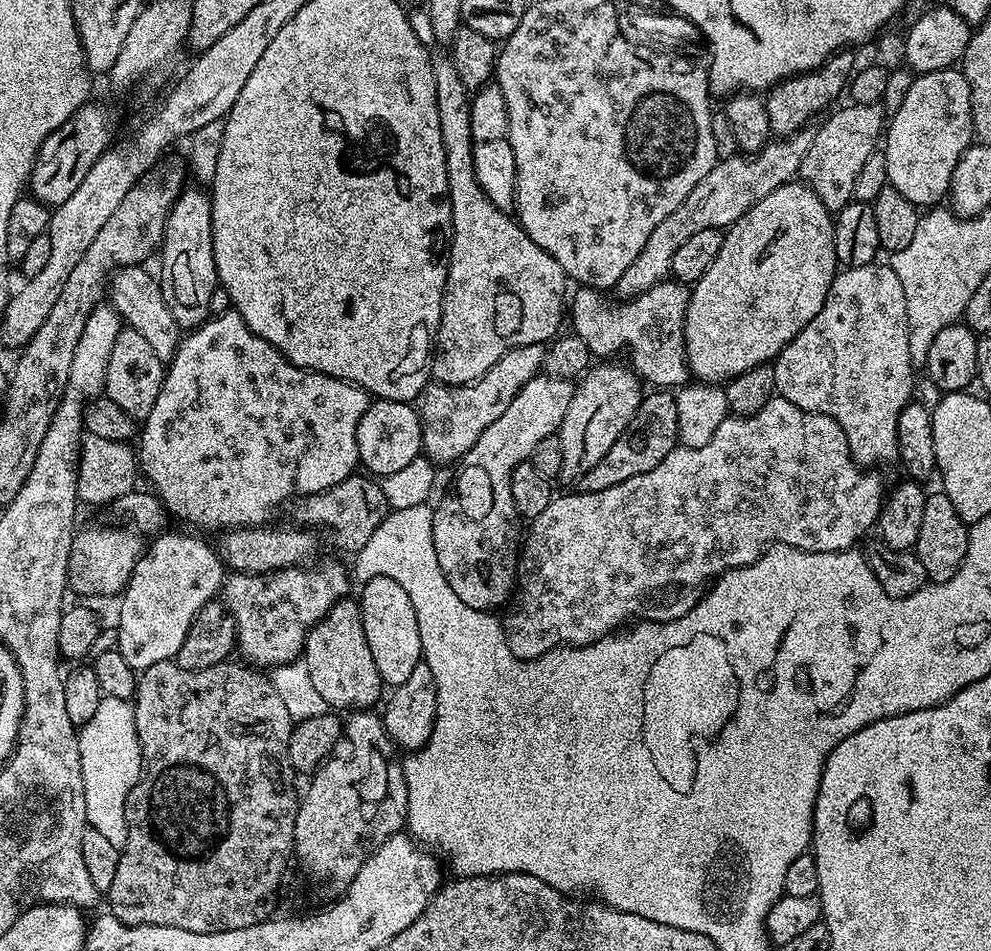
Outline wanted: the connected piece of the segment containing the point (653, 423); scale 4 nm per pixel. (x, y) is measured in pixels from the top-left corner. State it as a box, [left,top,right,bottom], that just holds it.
[578,390,678,492]

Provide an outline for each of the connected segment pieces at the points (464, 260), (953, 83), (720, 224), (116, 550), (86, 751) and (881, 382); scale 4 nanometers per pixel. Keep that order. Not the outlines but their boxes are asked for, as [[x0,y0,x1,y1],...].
[[432,58,570,384],[882,66,973,206],[614,130,813,301],[68,528,146,598],[79,696,144,849],[772,262,913,470]]

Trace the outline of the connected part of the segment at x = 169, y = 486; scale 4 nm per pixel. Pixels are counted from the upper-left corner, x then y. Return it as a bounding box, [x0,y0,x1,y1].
[138,310,369,530]

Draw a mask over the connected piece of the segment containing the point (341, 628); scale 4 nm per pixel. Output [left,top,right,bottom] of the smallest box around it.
[302,599,386,710]

